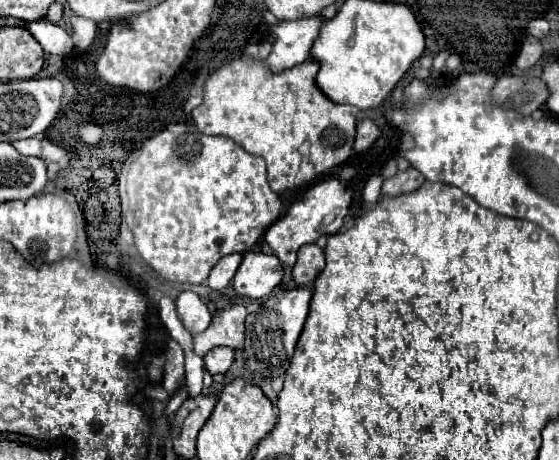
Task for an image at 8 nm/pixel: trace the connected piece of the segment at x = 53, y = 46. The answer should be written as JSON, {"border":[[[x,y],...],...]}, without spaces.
{"border":[[[39,20],[39,22],[29,22],[27,28],[41,42],[41,46],[47,54],[67,56],[73,50],[73,40],[71,40],[69,32],[59,24],[53,24],[49,20]]]}

